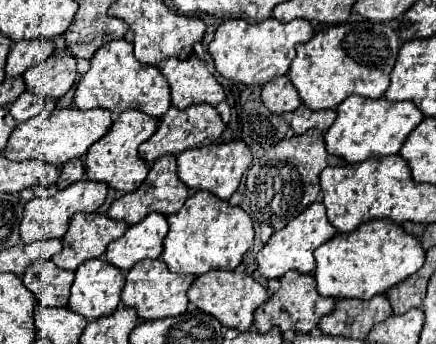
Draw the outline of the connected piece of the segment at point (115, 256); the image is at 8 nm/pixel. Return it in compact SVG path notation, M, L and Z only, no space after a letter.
M148 213L140 223L112 241L106 249L106 261L122 271L128 271L142 259L156 259L162 253L162 243L168 235L168 223L162 213Z

